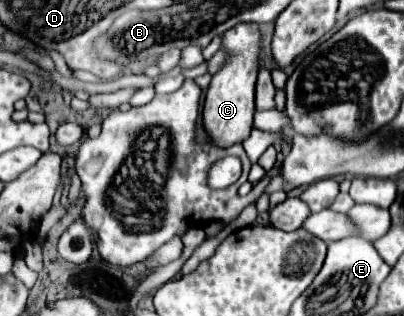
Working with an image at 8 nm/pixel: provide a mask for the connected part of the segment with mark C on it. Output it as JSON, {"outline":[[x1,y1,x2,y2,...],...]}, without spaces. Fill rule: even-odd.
{"outline":[[239,24,221,34,221,50,227,52,225,62,219,72,211,78,205,104,203,104,203,124,213,144,231,146,243,142,253,128,255,114,255,82,259,72,259,52,261,52,261,30,255,24]]}

